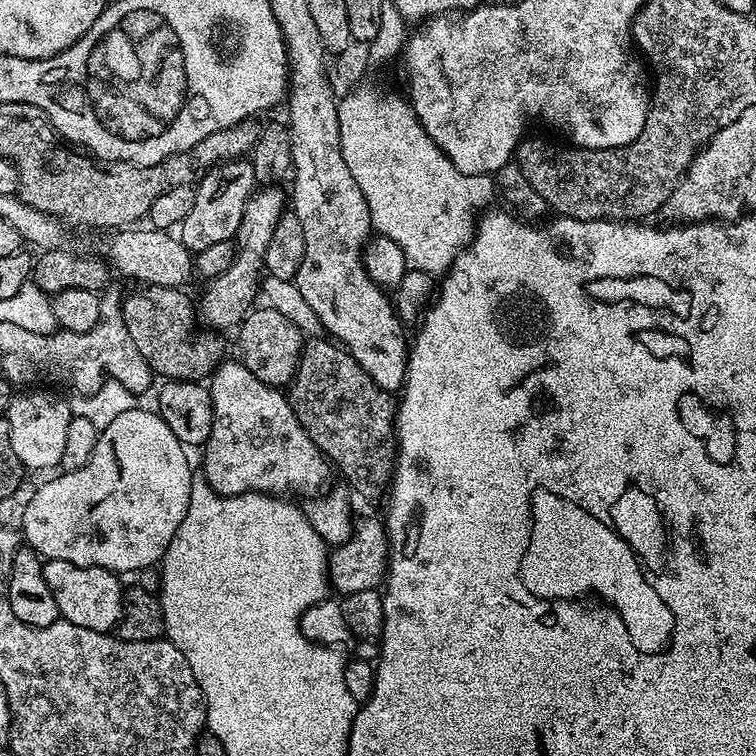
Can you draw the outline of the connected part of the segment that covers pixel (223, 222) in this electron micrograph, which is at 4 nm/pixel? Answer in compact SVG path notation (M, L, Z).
M248 158L228 160L208 170L195 185L196 197L190 214L186 214L184 221L178 225L178 239L190 253L207 250L217 242L226 242L235 237L238 226L242 222L244 203L252 195L256 183L252 162Z

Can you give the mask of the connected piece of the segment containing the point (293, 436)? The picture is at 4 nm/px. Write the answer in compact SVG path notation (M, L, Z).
M225 359L210 377L208 393L214 406L214 422L210 438L202 446L204 452L204 481L219 496L237 496L243 492L267 492L270 496L312 498L329 487L329 459L310 440L306 430L296 420L287 395L279 387L264 384L239 359Z

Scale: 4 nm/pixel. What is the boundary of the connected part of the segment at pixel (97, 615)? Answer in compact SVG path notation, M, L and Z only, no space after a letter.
M45 559L44 577L46 586L50 586L54 594L54 602L58 602L61 617L74 622L74 626L111 633L120 623L125 589L120 588L121 577L117 573L107 572L105 568L83 568L74 562Z

